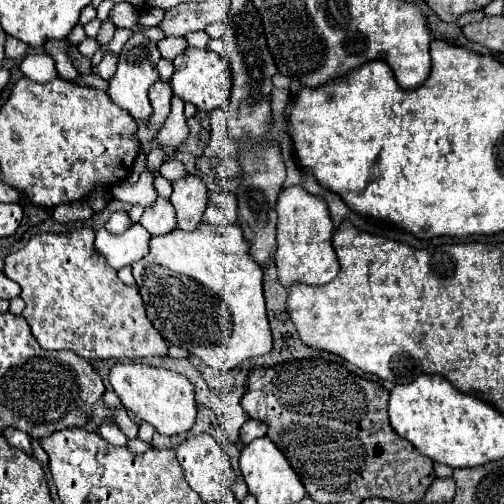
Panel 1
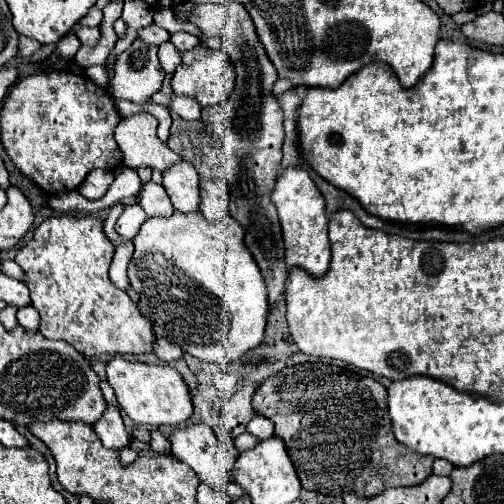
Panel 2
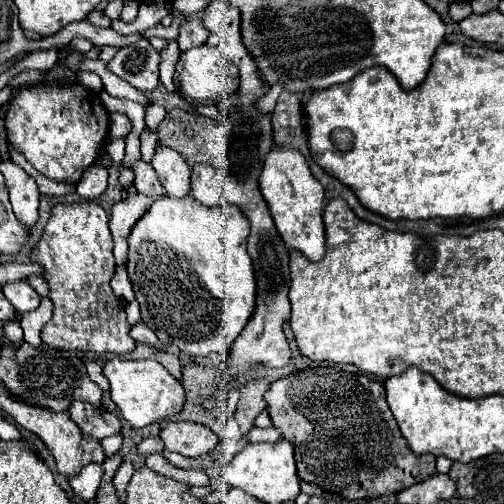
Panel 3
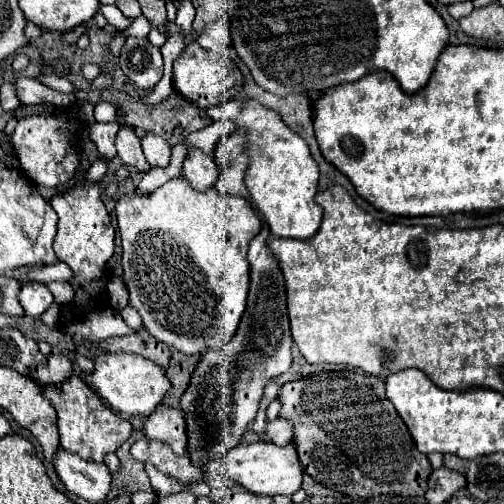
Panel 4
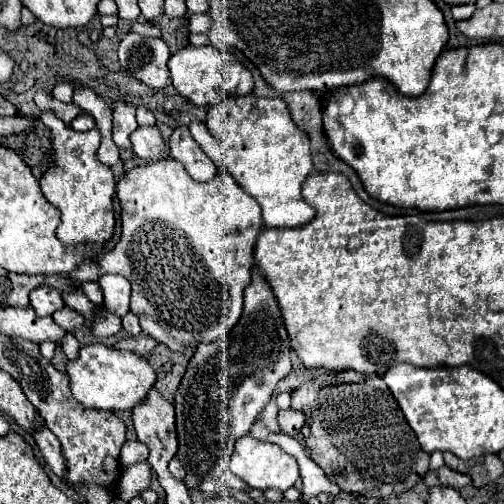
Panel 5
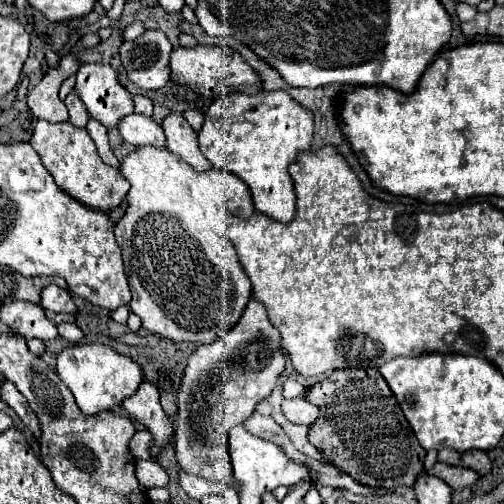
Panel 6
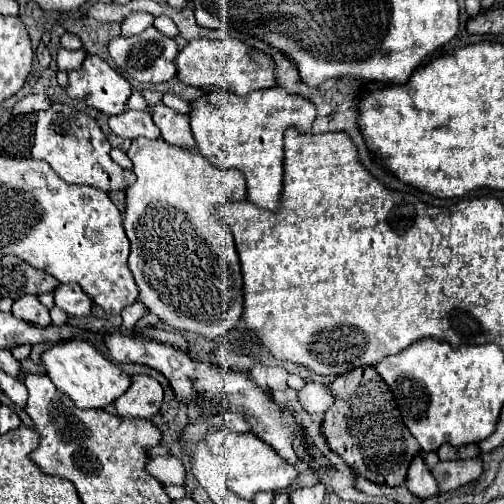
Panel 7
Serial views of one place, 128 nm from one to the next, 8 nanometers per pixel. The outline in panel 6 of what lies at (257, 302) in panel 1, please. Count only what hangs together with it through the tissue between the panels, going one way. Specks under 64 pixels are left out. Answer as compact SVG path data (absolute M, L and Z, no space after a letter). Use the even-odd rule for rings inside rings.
M138 148L120 166L120 174L130 182L126 194L126 214L114 226L116 242L122 250L124 272L130 284L130 310L142 320L142 328L174 342L210 344L230 330L242 316L252 286L238 262L236 250L226 236L218 236L216 212L250 218L254 202L248 186L234 174L212 168L208 172L192 172L192 166L166 148Z

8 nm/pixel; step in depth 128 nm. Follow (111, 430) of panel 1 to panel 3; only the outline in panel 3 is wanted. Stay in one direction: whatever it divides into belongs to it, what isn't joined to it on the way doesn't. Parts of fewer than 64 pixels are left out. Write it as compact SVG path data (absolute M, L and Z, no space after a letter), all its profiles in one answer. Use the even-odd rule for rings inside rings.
M88 362L86 368L88 368L88 376L90 376L90 380L94 380L104 392L108 392L108 390L110 390L110 384L108 384L106 376L102 374L102 368L100 368L96 362ZM118 432L118 434L112 434L112 436L108 436L108 438L102 440L102 448L104 448L106 456L116 454L116 452L120 450L120 446L122 446L122 434L120 434L120 432Z

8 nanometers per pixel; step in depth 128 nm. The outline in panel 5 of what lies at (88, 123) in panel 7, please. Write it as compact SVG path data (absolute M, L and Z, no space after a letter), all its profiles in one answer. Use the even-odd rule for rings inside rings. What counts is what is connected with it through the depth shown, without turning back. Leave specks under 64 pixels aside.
M44 112L40 116L46 128L52 132L54 152L50 156L50 168L42 176L40 186L46 200L60 210L60 226L56 236L66 246L78 244L100 244L104 246L114 236L114 176L110 166L96 160L96 148L100 146L100 130L74 132L68 128L54 112Z

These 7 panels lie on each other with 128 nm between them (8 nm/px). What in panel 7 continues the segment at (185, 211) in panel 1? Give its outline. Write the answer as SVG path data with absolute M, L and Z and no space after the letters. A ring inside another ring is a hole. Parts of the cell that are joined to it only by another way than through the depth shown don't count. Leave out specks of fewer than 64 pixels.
M126 110L118 116L110 116L110 130L120 136L120 138L150 138L156 140L160 138L158 126L152 122L150 112L136 112L136 110Z

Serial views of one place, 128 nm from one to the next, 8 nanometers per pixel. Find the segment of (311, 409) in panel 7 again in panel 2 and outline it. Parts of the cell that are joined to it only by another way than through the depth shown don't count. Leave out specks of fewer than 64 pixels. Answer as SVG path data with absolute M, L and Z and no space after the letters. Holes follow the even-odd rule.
M244 432L244 434L240 434L236 440L236 448L240 450L240 452L244 452L244 450L248 450L248 448L252 448L252 446L256 446L260 440L256 438L256 436L252 436L252 434L248 434L248 432Z

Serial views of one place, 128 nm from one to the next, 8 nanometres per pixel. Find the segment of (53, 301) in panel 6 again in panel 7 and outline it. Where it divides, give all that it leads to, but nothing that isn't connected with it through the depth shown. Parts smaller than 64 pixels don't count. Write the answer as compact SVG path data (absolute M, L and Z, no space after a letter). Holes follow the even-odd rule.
M60 284L54 290L54 306L64 310L68 316L88 316L92 310L92 300L80 292L74 284Z

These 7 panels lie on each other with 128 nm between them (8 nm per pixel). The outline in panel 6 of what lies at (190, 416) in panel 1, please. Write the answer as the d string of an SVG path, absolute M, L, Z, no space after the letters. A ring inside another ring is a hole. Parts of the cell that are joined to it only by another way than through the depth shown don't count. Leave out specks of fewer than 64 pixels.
M76 344L62 350L58 354L56 372L72 390L76 404L84 414L96 414L122 404L126 398L134 396L144 380L142 368L132 358L112 350L108 344Z

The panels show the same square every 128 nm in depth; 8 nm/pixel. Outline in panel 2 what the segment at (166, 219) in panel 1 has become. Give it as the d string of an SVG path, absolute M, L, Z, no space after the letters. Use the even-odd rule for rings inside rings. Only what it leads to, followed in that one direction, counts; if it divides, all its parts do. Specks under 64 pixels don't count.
M154 182L144 184L144 192L142 192L142 198L140 198L138 204L144 208L146 218L154 218L154 216L168 218L174 212L166 190L160 184L154 184Z

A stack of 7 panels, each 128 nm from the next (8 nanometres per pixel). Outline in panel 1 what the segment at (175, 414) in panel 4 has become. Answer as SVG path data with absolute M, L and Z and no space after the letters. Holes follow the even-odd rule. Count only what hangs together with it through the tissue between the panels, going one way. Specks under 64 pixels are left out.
M198 434L188 440L184 440L176 448L176 458L180 462L180 468L184 470L184 478L192 490L196 490L204 502L216 502L224 500L226 492L232 490L234 486L234 472L232 466L226 458L226 454L220 450L216 440L208 434Z

